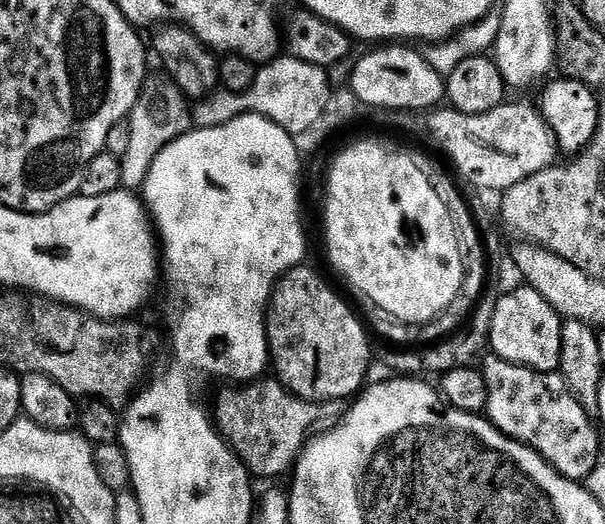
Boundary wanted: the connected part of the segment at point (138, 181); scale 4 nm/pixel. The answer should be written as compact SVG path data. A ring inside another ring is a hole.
M150 81L146 85L141 99L137 101L137 107L128 119L129 147L121 158L123 166L123 182L126 187L139 188L149 177L153 169L154 159L170 142L176 141L182 134L190 129L189 106L184 94L173 85L172 81ZM189 105L189 106L188 106ZM137 186L137 187L133 187Z

